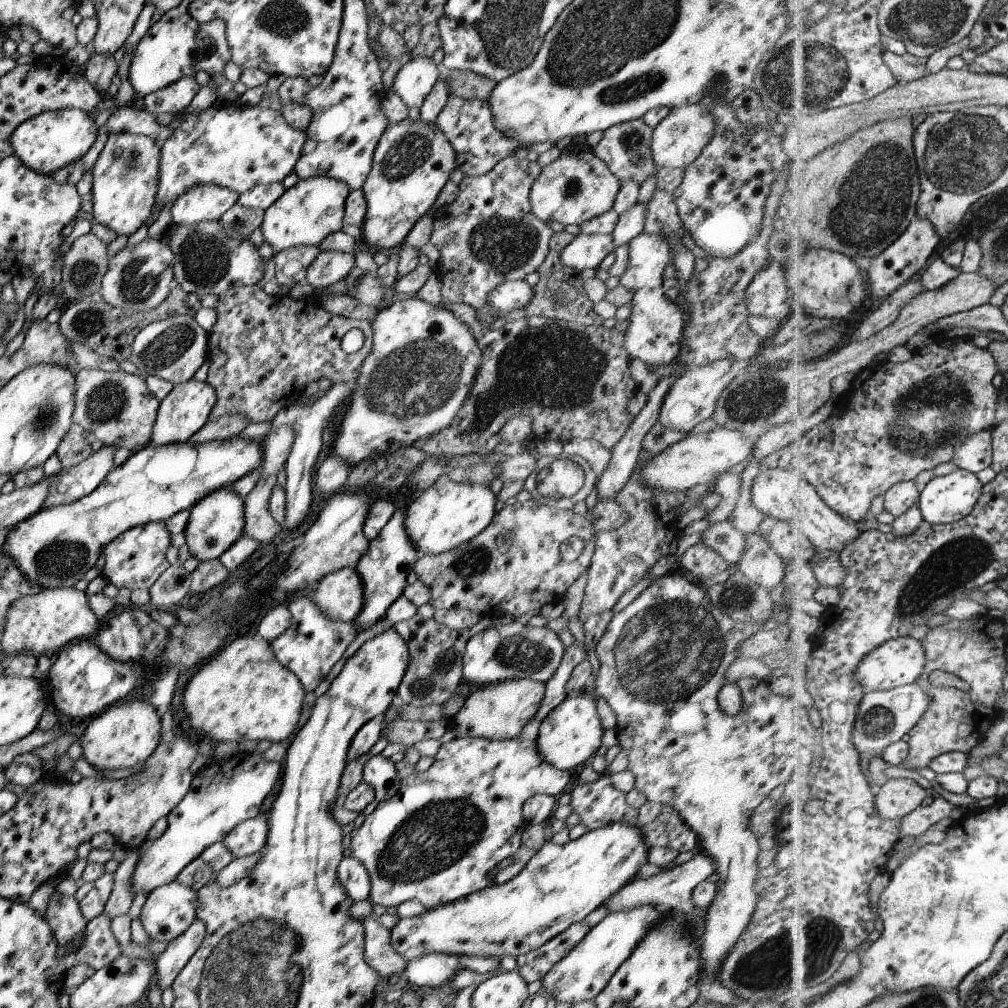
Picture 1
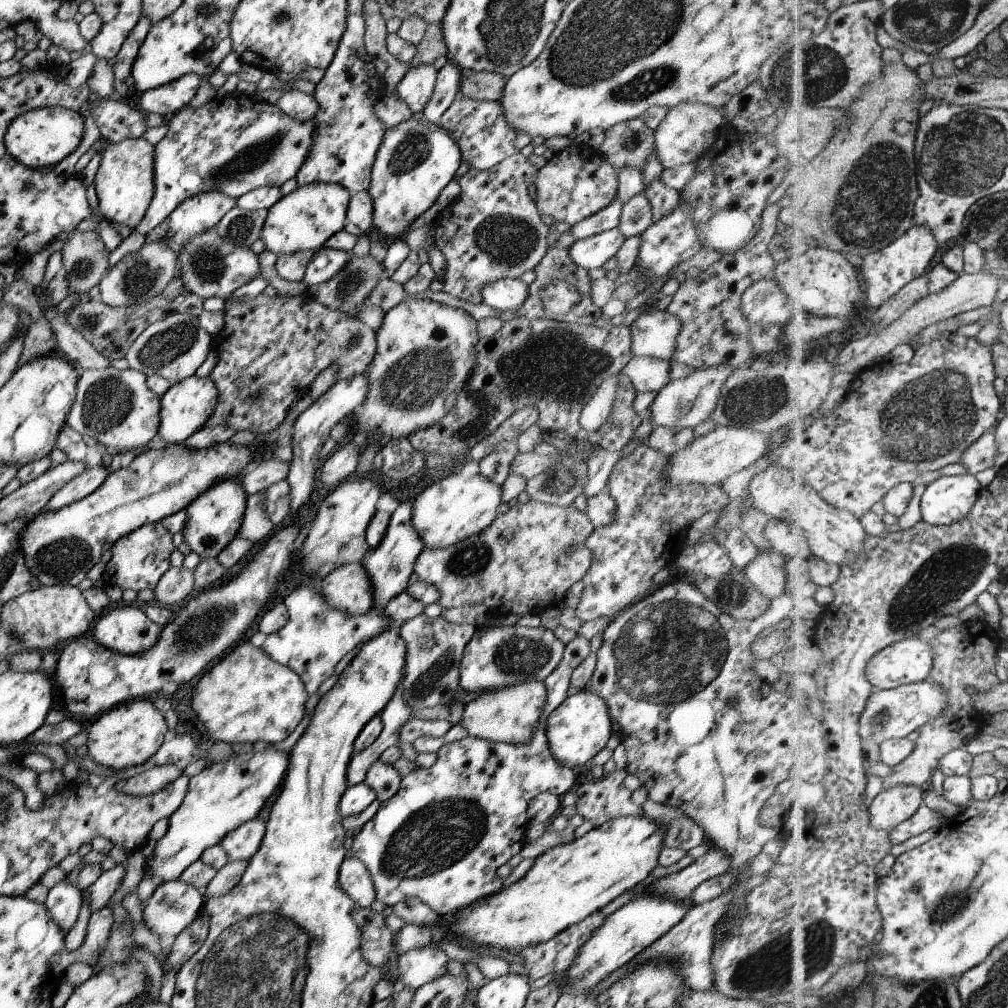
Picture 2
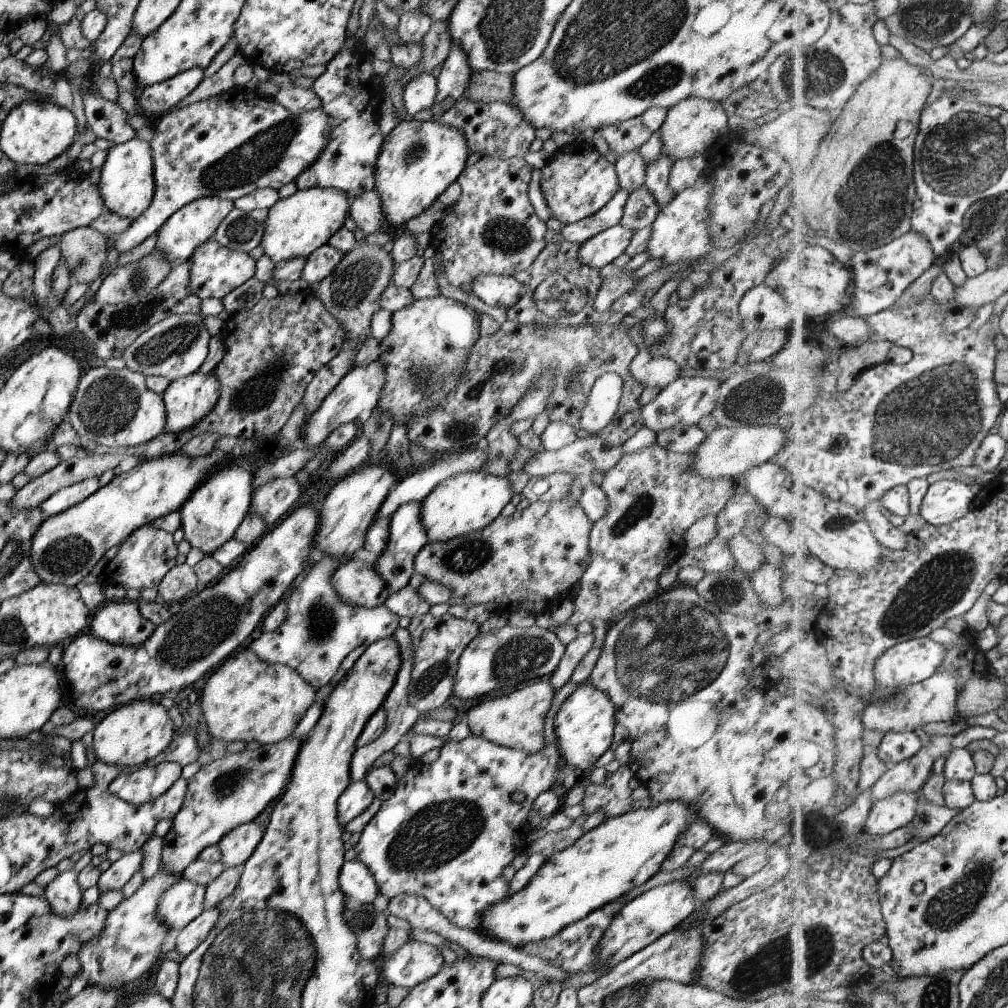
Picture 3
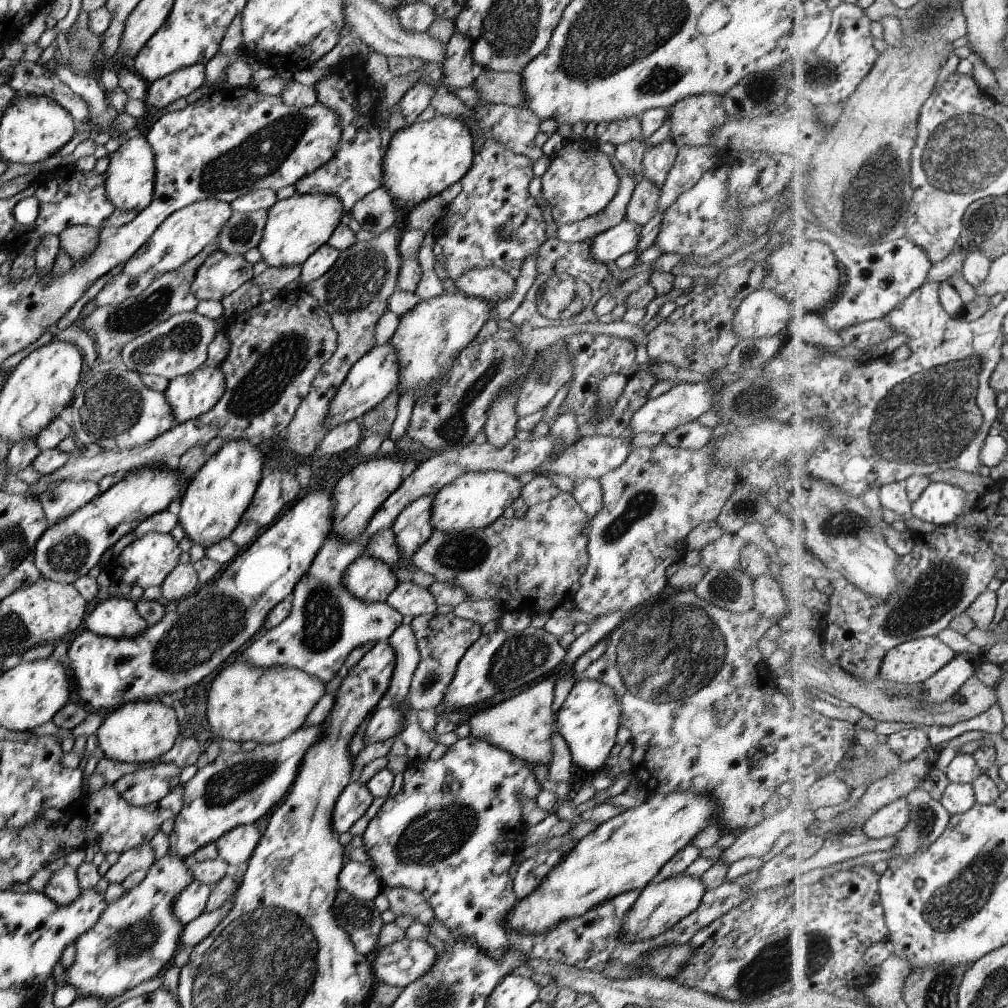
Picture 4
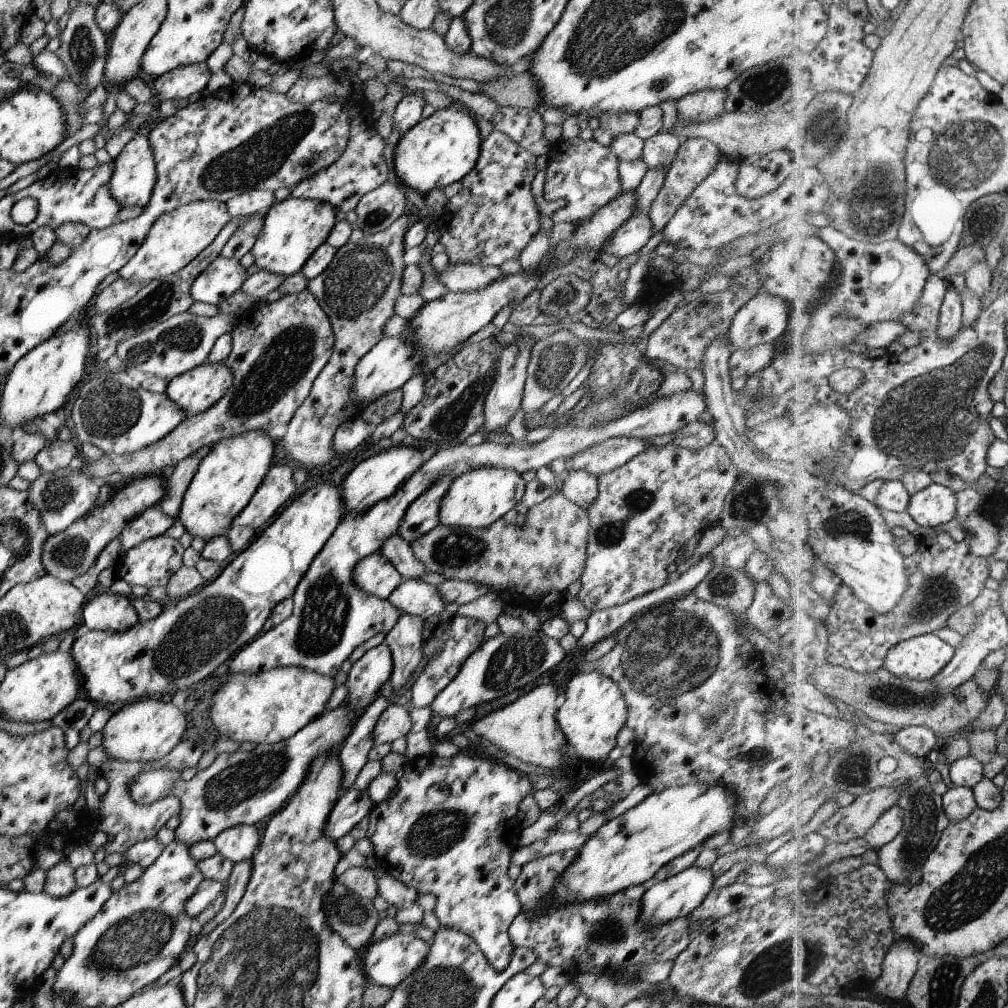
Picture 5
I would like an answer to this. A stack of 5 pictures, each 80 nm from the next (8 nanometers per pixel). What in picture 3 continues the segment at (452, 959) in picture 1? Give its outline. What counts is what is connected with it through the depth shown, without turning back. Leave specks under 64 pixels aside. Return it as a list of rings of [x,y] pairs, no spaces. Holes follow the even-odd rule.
[[[407,941],[392,956],[381,956],[378,962],[383,983],[408,989],[429,980],[443,966],[439,949],[419,941]]]

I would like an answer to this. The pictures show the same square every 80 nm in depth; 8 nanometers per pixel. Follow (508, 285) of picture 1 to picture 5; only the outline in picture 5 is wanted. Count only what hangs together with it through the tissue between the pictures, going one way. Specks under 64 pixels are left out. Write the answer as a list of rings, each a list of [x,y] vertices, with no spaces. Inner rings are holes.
[[[448,264],[442,269],[434,269],[438,281],[441,281],[441,284],[444,284],[445,288],[452,293],[457,291],[470,293],[484,289],[485,286],[490,285],[504,275],[499,267],[493,265]],[[442,269],[445,272],[439,275],[439,273],[442,273]]]

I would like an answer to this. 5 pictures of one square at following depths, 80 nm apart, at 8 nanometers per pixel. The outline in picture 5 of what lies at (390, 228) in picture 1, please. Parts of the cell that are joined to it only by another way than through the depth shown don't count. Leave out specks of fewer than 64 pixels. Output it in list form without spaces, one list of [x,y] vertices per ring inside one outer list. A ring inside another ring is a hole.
[[[455,101],[447,108],[437,109],[399,137],[392,152],[394,175],[400,184],[421,196],[433,189],[443,189],[460,181],[473,168],[479,154],[479,140],[471,112]]]

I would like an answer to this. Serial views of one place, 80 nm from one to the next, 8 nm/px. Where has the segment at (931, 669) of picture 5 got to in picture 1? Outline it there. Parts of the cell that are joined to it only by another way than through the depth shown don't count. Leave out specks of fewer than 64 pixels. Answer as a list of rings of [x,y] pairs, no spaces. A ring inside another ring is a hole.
[[[899,637],[884,642],[883,645],[874,648],[868,655],[865,655],[857,665],[854,679],[862,684],[865,694],[888,691],[915,683],[925,672],[927,664],[927,653],[919,639]]]

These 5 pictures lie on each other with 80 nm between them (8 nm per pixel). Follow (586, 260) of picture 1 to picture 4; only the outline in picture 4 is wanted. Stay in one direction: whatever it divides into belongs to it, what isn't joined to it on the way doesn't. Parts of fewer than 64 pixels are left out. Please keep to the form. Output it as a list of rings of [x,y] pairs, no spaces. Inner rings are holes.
[[[623,219],[615,227],[597,233],[589,241],[591,258],[598,263],[613,262],[621,254],[634,250],[639,233],[642,229],[638,224]]]

